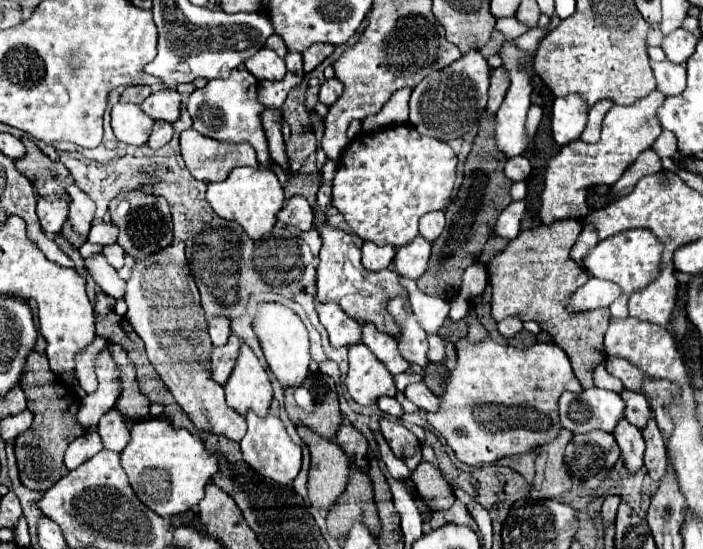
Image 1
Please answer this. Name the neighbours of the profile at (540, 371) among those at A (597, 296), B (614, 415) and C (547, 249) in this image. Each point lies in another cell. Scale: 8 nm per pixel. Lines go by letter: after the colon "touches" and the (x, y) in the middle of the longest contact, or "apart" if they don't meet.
A: apart
B: touches (557, 404)
C: touches (570, 363)

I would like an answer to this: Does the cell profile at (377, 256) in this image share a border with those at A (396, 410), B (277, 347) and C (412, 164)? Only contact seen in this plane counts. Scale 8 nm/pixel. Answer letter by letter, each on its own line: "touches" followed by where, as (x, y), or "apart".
A: apart
B: apart
C: touches (379, 244)

